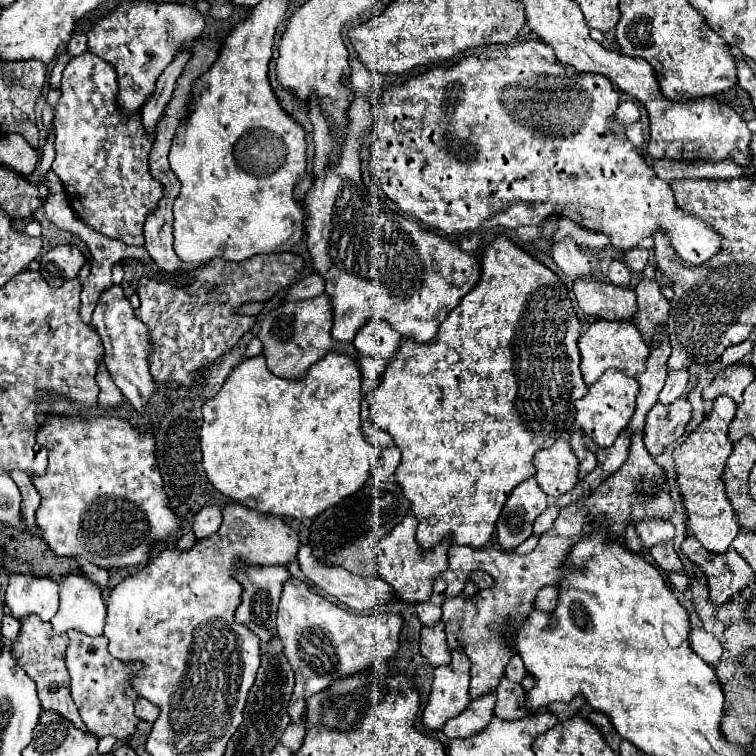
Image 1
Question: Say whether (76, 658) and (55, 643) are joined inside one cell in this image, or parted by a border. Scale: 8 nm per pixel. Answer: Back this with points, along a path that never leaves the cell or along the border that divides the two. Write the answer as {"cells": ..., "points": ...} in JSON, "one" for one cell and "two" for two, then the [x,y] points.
{"cells":"two","points":[[67,633],[70,642],[65,660],[70,674],[71,696],[88,731]]}

